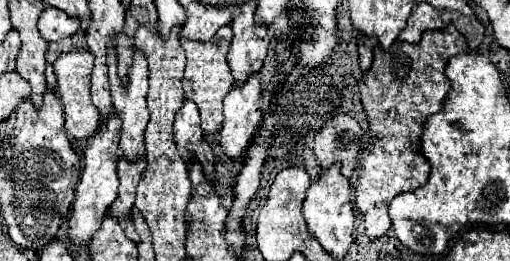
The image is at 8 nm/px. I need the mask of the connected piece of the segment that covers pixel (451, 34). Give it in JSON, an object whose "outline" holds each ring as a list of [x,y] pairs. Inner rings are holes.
{"outline":[[[455,26],[425,32],[417,44],[395,40],[389,50],[373,50],[373,64],[359,82],[361,102],[369,120],[369,146],[367,152],[361,152],[355,186],[355,206],[363,216],[365,234],[371,240],[381,238],[391,228],[387,214],[391,200],[401,192],[423,186],[429,178],[431,166],[421,154],[423,122],[441,110],[449,92],[445,64],[449,56],[461,52],[469,52],[469,48]]]}

